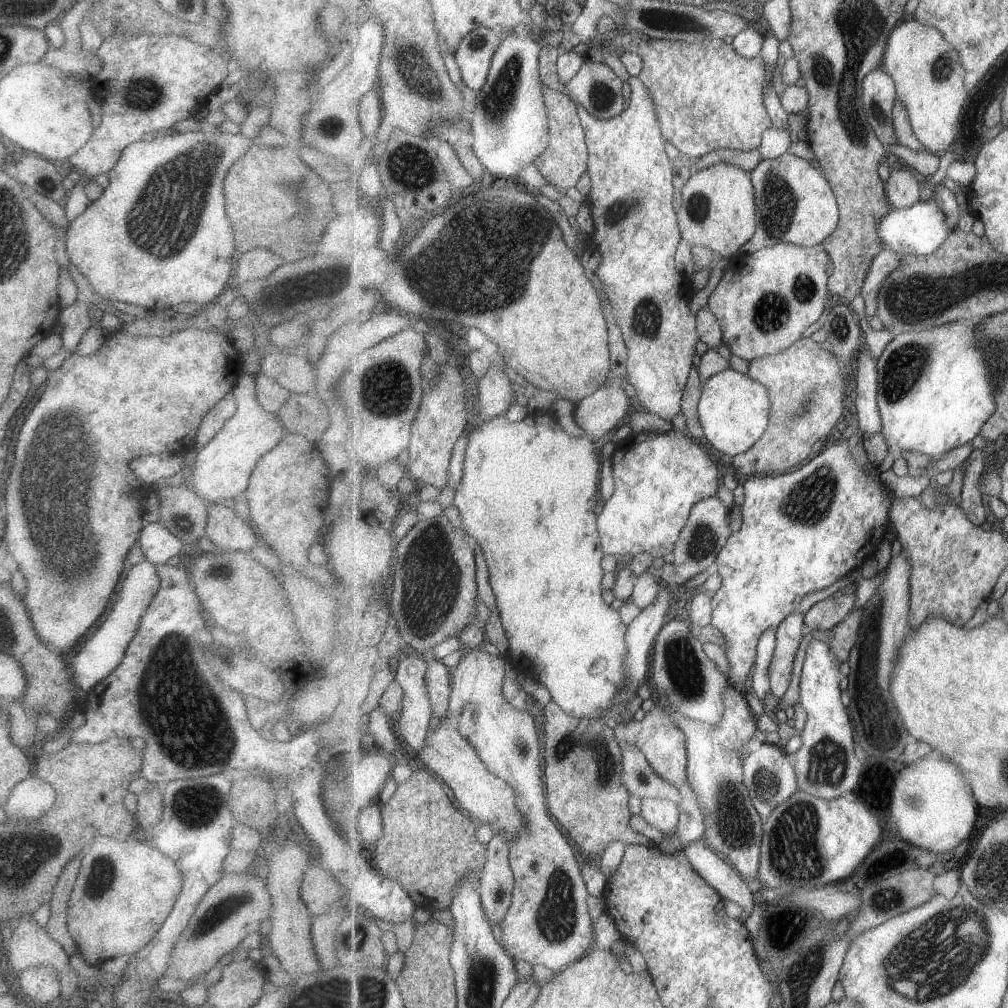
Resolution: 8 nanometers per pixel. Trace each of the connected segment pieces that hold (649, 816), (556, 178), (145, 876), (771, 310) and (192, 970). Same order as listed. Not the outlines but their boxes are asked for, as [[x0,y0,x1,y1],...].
[[641,798,681,835],[533,85,590,191],[67,836,181,967],[708,243,831,362],[166,871,272,980]]

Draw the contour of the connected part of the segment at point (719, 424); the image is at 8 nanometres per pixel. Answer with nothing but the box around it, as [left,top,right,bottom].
[698,369,771,458]

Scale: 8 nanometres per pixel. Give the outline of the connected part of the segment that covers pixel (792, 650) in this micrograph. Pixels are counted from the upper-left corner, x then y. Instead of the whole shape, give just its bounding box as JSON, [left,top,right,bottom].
[767,612,807,700]

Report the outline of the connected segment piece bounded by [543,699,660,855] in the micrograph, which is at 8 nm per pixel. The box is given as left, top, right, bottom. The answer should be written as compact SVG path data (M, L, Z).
M553 699L543 708L544 726L544 784L546 802L552 816L565 828L567 834L586 854L597 854L621 840L627 845L645 845L660 850L658 846L631 826L629 812L629 790L623 786L623 747L614 729L614 724L606 719L577 718L565 712Z

